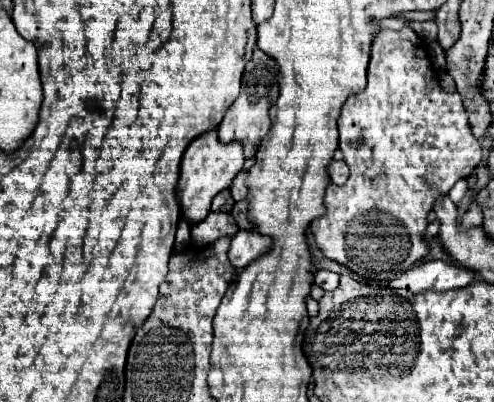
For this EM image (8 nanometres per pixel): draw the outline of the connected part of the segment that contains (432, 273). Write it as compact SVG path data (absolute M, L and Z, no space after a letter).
M425 261L401 273L389 285L393 285L395 289L409 289L411 293L421 293L421 291L447 291L465 287L471 285L475 279L477 279L475 273L463 267L455 267L445 261Z

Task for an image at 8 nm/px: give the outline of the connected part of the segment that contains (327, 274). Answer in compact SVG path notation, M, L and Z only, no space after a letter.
M317 271L315 285L319 285L323 291L333 291L339 285L339 275L331 273L331 271Z

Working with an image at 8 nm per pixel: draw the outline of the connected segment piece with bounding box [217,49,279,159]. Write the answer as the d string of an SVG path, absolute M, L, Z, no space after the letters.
M255 49L251 61L245 67L243 73L243 83L241 83L241 95L237 97L237 101L229 107L227 115L223 117L217 135L221 143L241 143L243 151L245 151L245 159L255 157L255 151L259 149L261 141L265 139L265 135L271 129L271 121L267 111L273 107L277 95L279 95L279 83L277 83L277 63L275 59L271 59L269 55L265 55L263 51Z

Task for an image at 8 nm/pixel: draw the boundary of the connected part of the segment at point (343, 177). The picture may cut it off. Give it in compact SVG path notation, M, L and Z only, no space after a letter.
M333 161L329 165L329 175L331 175L331 181L335 185L343 185L349 177L349 167L343 163L343 161Z

